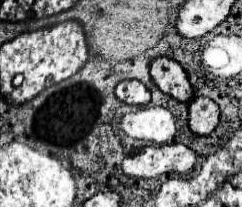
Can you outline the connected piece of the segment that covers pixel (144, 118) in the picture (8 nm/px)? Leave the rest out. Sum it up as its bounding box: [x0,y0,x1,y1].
[120,106,176,144]

